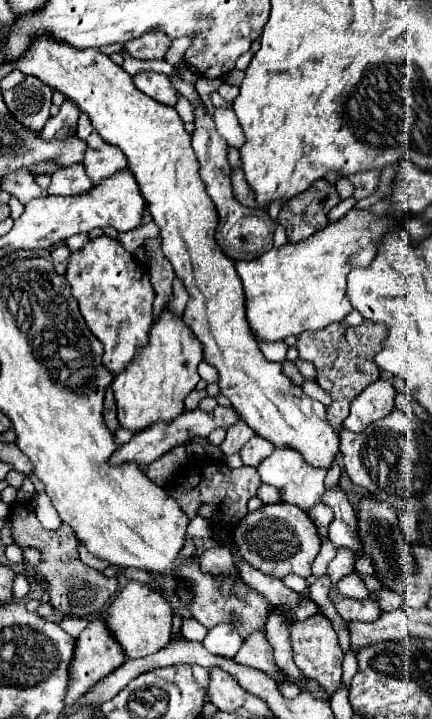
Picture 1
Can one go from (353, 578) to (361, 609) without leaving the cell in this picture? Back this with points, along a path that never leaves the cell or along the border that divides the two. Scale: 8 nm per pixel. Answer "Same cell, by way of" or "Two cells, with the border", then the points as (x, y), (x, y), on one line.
Two cells, with the border (336, 598), (364, 600), (365, 598), (369, 597)

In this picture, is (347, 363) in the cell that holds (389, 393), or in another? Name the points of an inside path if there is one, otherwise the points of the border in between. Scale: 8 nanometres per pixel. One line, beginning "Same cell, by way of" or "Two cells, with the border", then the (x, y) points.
Two cells, with the border (341, 426), (349, 415), (351, 402), (371, 382), (376, 382), (380, 378)

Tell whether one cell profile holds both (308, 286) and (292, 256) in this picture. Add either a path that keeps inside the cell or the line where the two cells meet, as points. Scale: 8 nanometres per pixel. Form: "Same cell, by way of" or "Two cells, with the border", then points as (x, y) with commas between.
Same cell, by way of (301, 271)

